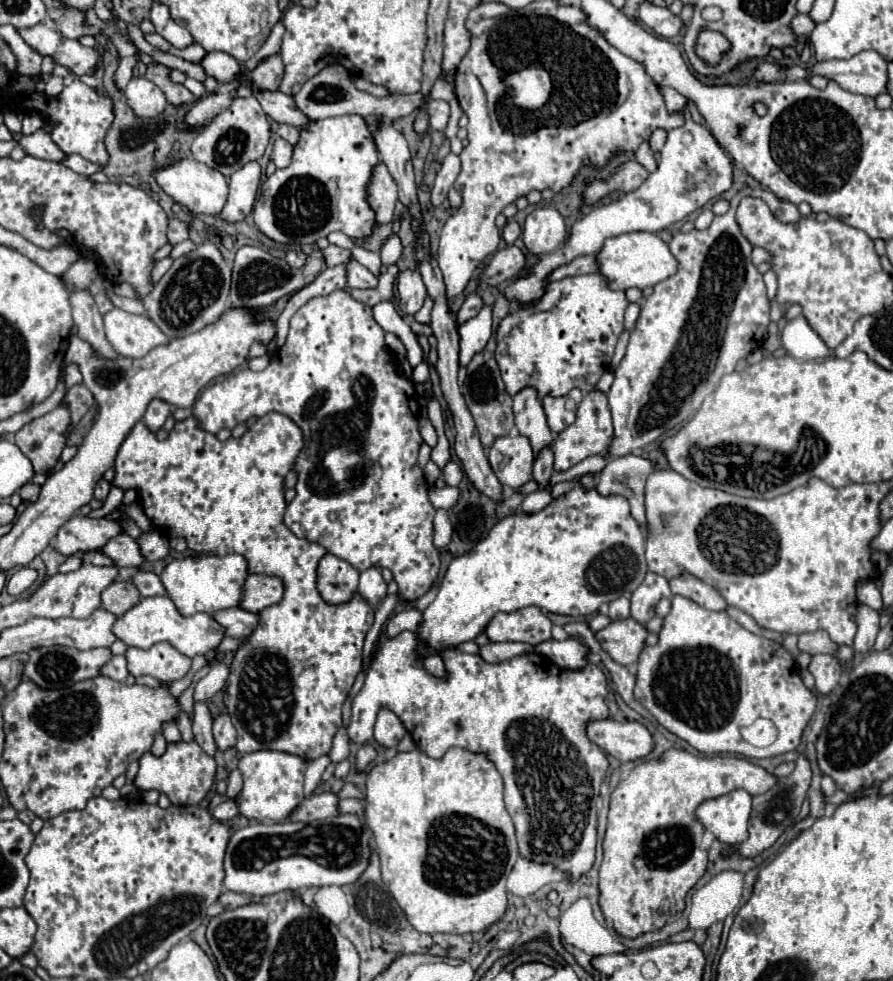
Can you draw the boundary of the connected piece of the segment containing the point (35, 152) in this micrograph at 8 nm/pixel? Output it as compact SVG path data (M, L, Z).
M46 123L42 129L38 129L32 135L24 135L24 133L14 133L14 141L26 151L26 155L38 157L38 159L48 159L48 161L62 161L64 159L64 151L60 151L60 147L52 141L50 133L56 127L56 123Z

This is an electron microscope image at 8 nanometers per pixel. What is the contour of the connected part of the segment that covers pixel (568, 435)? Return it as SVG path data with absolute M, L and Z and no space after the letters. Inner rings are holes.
M590 391L578 407L576 421L570 427L566 427L562 433L558 433L554 439L552 445L554 469L566 471L590 455L600 455L604 453L604 447L608 447L610 441L612 441L612 415L608 411L608 399L600 391Z

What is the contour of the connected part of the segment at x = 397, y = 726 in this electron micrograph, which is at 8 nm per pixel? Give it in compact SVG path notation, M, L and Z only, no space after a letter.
M382 709L378 713L378 721L376 721L376 729L374 729L374 739L382 747L396 747L404 735L406 735L406 729L400 723L400 719L392 711Z

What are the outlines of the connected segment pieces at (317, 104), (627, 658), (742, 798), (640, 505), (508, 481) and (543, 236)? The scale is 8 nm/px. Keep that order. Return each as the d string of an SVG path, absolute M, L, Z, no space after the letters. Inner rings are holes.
M340 63L326 65L318 75L314 75L312 79L308 79L304 83L304 87L294 95L294 99L296 99L298 109L304 115L308 115L312 121L334 117L334 115L346 115L346 113L358 113L364 119L382 117L382 119L394 121L394 119L400 119L400 117L406 117L406 115L414 113L424 103L422 93L414 93L414 95L390 95L390 97L382 97L380 99L380 97L374 97L370 93L358 91L354 87L352 75Z
M630 617L596 631L596 639L602 649L620 665L636 663L640 651L644 649L646 635L648 631Z
M736 789L728 795L700 803L694 815L718 841L734 845L748 837L750 805L752 797L744 789Z
M638 455L610 459L600 473L596 491L600 495L622 495L632 507L632 517L644 525L644 483L656 467Z
M506 435L496 439L490 447L488 461L504 487L518 489L532 479L534 455L528 439L522 435Z
M536 207L522 229L524 245L534 255L546 255L558 249L566 237L564 217L554 207Z

